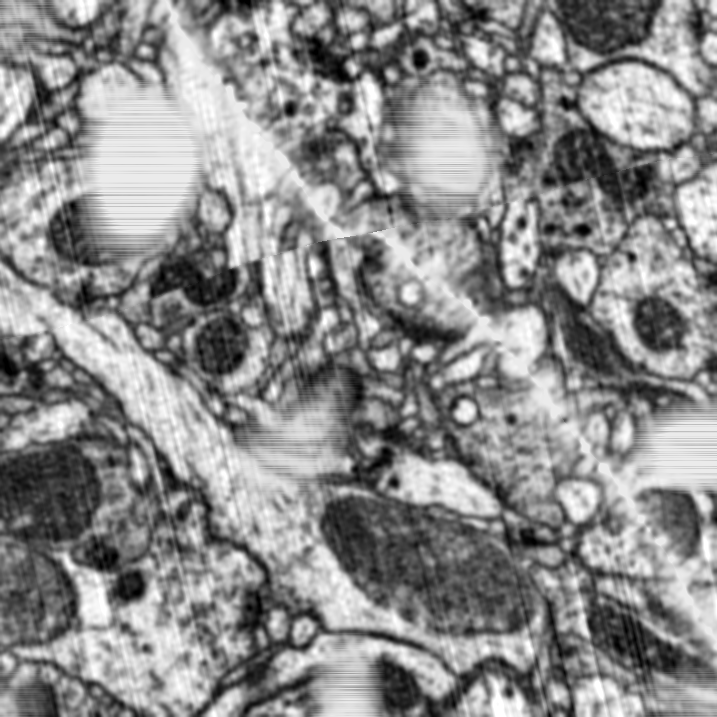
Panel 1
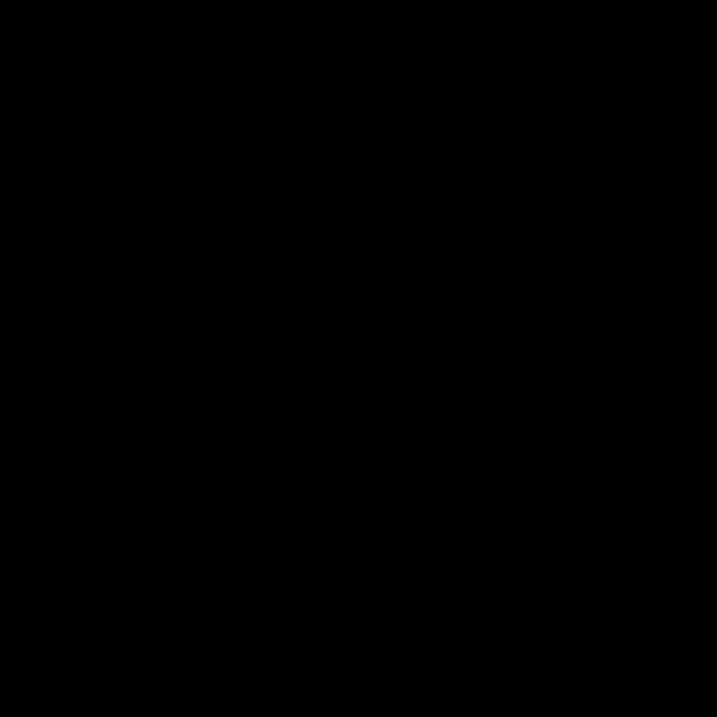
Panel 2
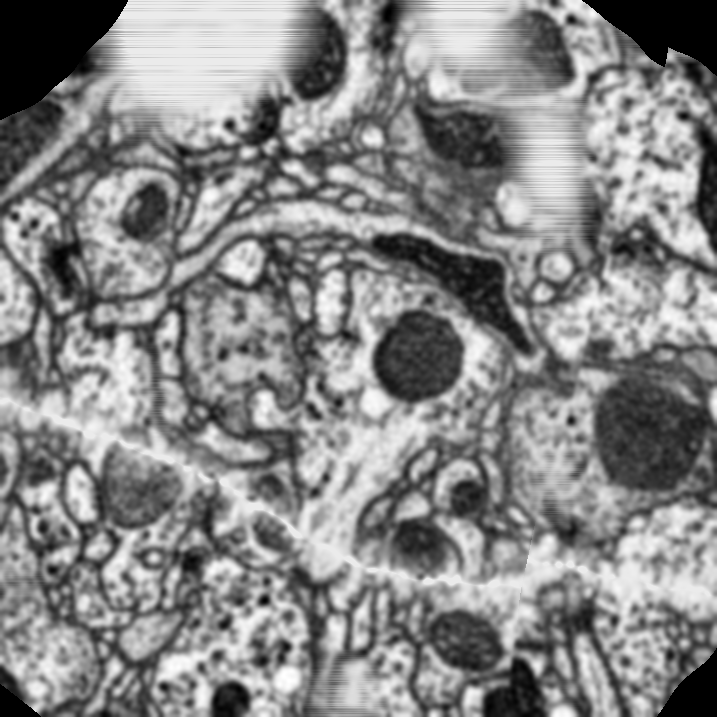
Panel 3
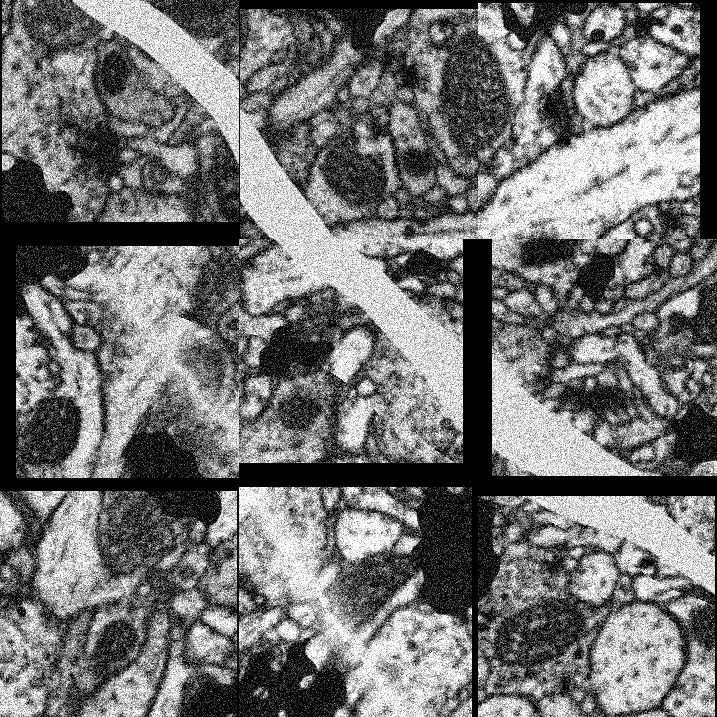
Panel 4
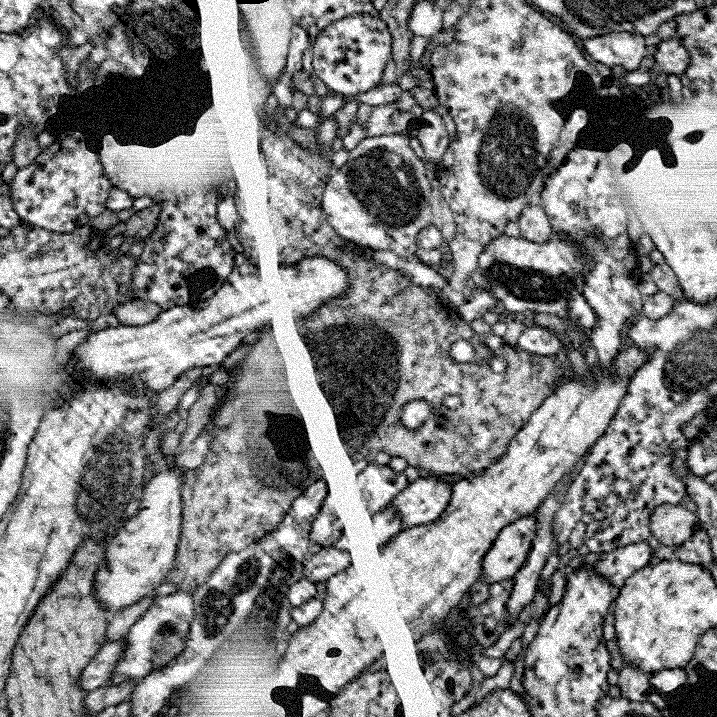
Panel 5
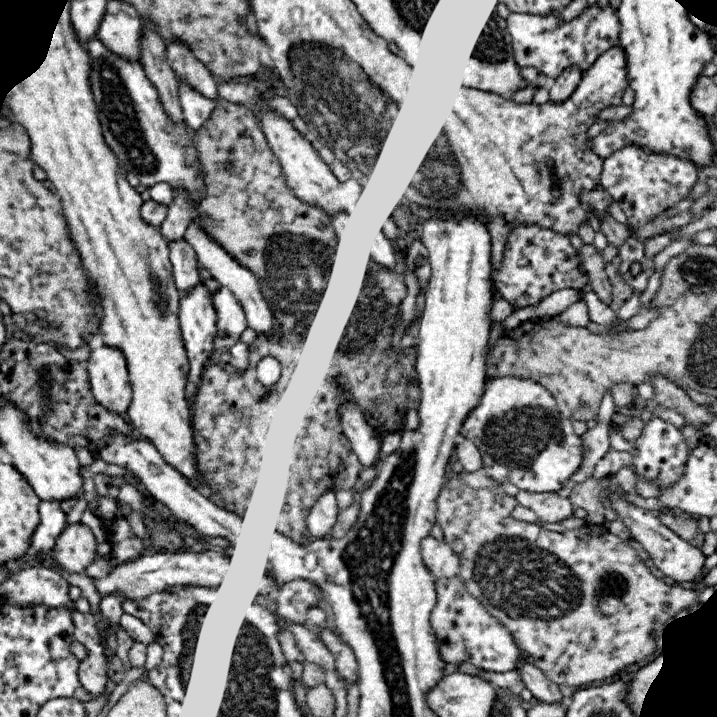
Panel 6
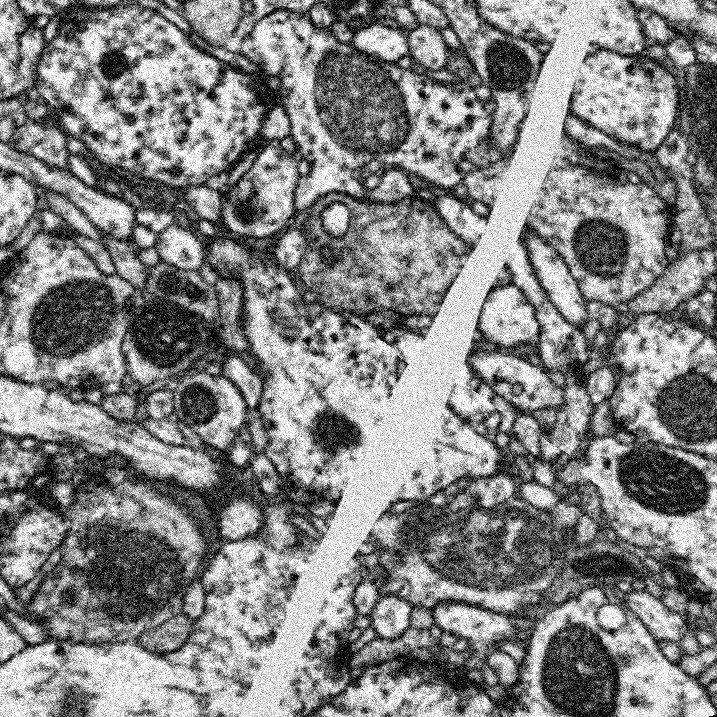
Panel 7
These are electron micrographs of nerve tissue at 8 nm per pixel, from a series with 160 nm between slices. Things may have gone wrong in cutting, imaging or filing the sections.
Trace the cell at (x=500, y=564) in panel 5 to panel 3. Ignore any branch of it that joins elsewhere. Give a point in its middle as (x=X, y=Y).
(x=219, y=193)

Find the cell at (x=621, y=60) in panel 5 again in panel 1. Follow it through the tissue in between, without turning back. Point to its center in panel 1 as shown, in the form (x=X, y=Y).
(x=56, y=71)

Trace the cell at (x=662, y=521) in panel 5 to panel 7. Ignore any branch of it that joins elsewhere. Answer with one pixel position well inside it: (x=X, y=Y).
(x=426, y=44)

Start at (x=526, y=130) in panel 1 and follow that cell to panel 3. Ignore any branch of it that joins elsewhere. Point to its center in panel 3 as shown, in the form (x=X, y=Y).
(x=80, y=496)

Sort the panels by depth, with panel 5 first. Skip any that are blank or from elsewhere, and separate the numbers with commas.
5, 6, 4, 1, 7, 3

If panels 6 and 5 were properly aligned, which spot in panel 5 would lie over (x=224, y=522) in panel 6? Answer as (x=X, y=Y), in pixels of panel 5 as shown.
(x=582, y=396)

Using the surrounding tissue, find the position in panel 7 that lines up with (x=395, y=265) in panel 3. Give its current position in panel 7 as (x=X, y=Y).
(x=467, y=471)

